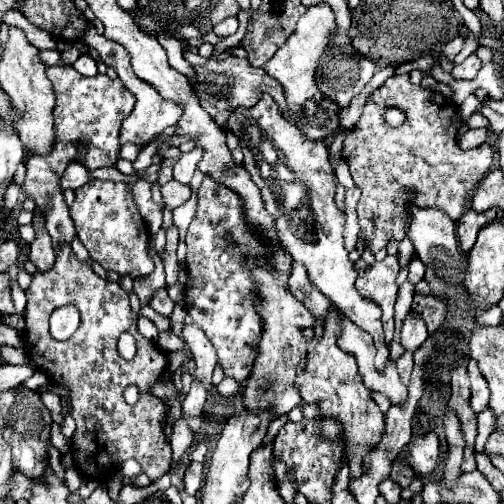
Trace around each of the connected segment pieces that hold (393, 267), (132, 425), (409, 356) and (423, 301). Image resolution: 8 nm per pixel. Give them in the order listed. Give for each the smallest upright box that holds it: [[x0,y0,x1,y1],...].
[[356,256,400,342],[22,246,172,480],[396,351,414,386],[412,294,446,332]]

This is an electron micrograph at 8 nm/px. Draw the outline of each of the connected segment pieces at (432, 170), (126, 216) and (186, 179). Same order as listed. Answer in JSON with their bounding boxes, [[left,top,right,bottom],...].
[[342,74,494,252],[70,180,154,278],[174,148,202,184]]

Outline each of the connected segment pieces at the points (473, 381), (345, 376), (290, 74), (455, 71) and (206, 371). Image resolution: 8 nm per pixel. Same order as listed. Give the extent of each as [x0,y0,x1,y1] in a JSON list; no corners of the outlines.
[[468,360,490,414],[296,310,384,480],[262,4,336,124],[452,56,480,78],[184,330,216,392]]

